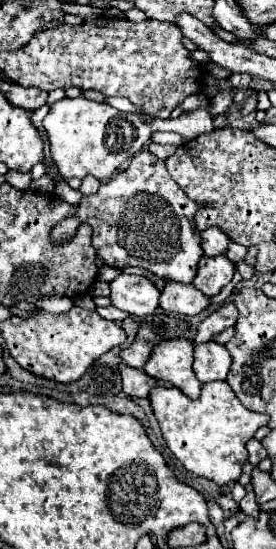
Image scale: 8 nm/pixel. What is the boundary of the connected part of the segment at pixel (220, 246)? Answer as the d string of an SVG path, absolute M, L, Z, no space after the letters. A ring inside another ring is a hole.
M205 229L201 233L201 247L203 247L203 253L207 257L211 255L223 255L227 251L227 245L231 241L225 237L225 233L221 233L221 229Z

